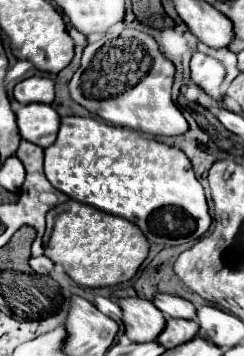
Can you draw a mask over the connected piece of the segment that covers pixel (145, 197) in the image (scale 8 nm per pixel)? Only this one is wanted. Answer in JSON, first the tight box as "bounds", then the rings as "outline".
{"bounds":[45,116,211,246],"outline":[[[67,116],[61,118],[61,128],[53,146],[45,148],[45,176],[47,180],[67,194],[71,200],[89,204],[113,216],[127,218],[137,224],[149,242],[161,246],[179,246],[197,242],[211,224],[207,198],[203,186],[195,178],[189,158],[173,146],[157,140],[147,140],[139,132],[123,126],[113,126],[95,118]]]}

